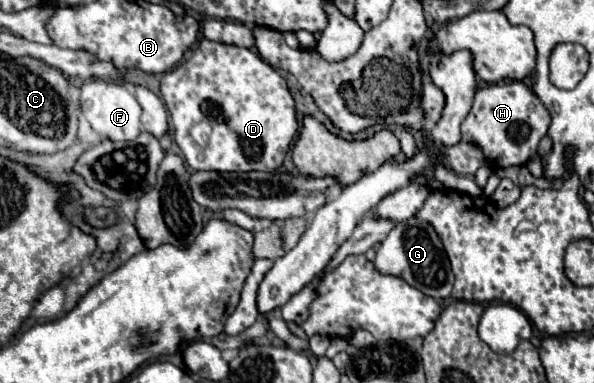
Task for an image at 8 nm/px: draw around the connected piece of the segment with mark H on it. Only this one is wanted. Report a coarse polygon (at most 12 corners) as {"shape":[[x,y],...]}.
{"shape":[[524,82],[476,90],[462,140],[490,168],[526,164],[550,112]]}

